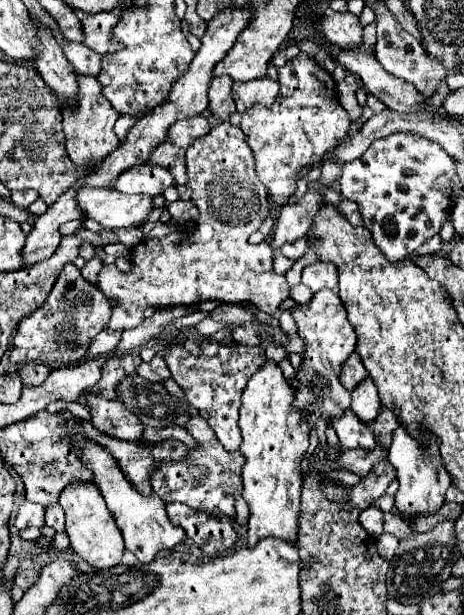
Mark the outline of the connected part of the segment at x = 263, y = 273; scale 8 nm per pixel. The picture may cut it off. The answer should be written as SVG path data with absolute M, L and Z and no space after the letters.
M222 121L218 123L216 127L212 127L204 137L192 141L192 145L188 147L188 153L186 153L186 163L188 163L188 187L192 189L192 203L200 209L200 221L198 221L198 227L196 231L174 231L162 239L144 239L142 243L138 243L132 253L130 253L130 261L132 261L132 269L130 273L120 273L114 265L104 265L102 271L99 273L97 286L114 303L114 311L112 311L112 319L108 323L108 329L110 331L126 331L126 329L132 329L132 327L138 327L142 321L144 321L144 309L148 305L154 305L154 307L172 307L172 305L194 305L198 301L206 301L206 299L220 299L224 303L240 303L240 301L248 301L252 305L256 305L260 311L264 313L276 313L278 311L278 305L280 301L284 301L288 297L288 281L284 275L278 275L274 269L272 269L272 259L274 259L274 249L264 241L260 245L250 245L248 243L248 237L258 231L260 223L266 219L266 215L270 213L270 207L268 207L268 191L266 187L260 183L258 175L256 175L256 169L254 169L254 157L252 157L252 151L246 143L246 135L242 133L242 129L230 125L228 121Z

